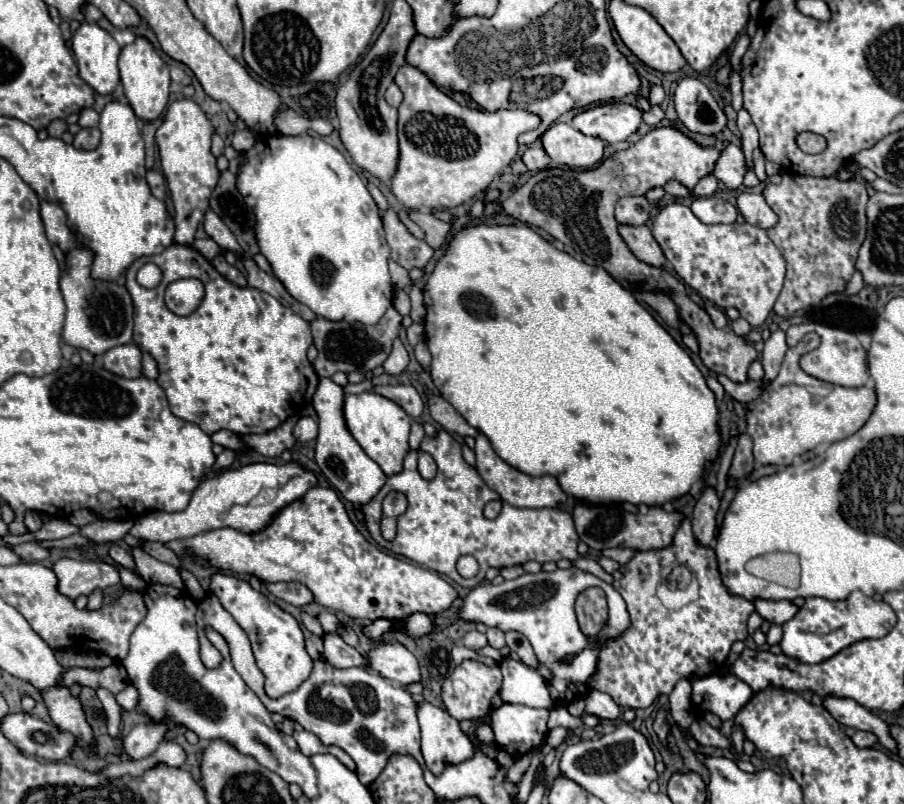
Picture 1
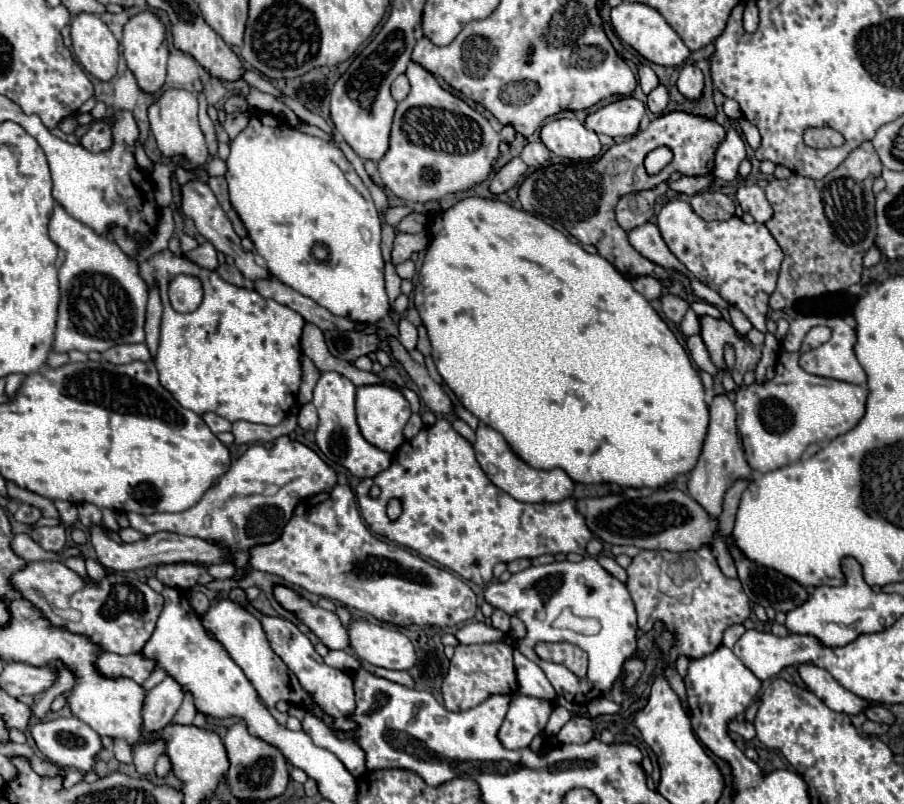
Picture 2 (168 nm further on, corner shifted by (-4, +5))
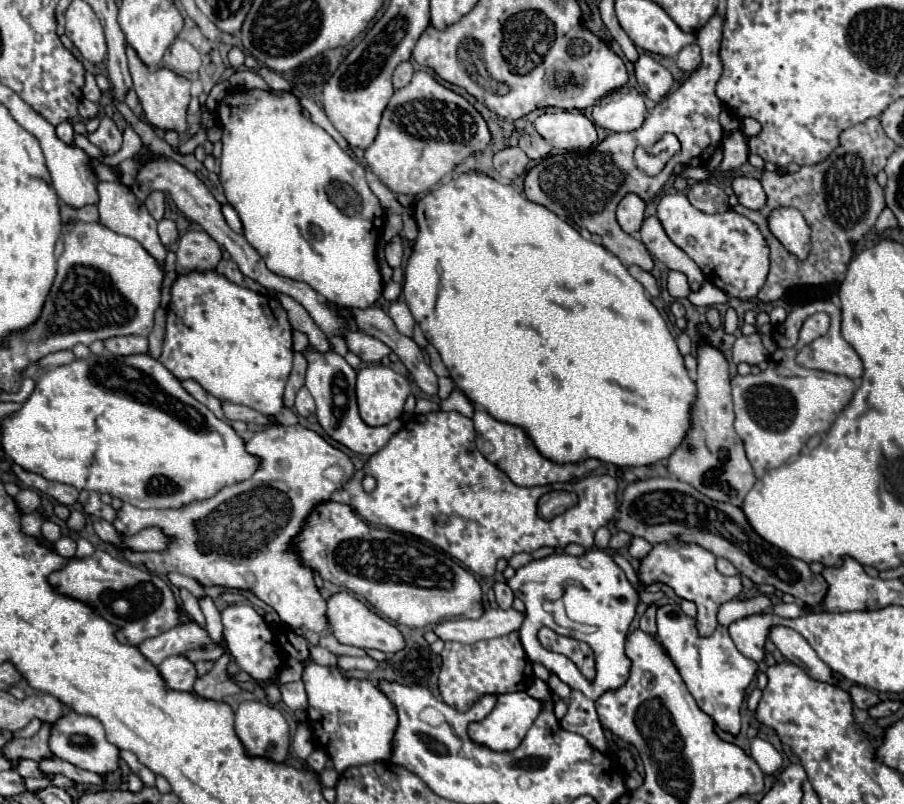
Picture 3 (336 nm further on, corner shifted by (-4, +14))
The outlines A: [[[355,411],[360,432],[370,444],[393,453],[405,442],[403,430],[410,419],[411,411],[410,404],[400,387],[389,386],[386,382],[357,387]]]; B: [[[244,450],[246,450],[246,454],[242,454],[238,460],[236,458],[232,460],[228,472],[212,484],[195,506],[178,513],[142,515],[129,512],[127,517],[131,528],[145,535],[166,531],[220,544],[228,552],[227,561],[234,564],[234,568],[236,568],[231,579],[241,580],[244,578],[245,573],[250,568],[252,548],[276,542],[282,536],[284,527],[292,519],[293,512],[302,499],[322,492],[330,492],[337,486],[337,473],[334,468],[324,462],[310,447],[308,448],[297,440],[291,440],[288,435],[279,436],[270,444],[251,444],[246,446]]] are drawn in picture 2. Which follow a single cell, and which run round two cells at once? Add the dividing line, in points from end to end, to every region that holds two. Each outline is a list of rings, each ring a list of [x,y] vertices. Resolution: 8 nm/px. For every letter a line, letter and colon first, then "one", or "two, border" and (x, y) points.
A: one
B: one

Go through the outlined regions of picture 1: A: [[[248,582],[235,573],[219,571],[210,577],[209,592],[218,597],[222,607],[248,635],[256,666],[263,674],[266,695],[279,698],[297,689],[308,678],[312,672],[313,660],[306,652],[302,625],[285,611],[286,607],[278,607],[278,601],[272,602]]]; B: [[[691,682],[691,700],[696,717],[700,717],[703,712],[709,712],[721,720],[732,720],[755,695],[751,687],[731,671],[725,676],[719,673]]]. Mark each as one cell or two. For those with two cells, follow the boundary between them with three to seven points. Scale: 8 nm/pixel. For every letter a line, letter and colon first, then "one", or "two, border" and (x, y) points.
A: one
B: one

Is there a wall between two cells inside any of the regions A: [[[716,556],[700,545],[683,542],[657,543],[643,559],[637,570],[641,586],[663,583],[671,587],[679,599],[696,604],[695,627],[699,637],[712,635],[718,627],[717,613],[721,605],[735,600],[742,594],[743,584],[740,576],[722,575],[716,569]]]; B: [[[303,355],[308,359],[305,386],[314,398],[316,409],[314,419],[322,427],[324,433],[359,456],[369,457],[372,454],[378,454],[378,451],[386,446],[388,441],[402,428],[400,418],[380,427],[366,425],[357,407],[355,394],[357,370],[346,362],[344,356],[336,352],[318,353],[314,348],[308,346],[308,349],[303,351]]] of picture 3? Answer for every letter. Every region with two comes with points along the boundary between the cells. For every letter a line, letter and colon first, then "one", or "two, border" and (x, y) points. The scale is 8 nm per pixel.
A: one
B: one

